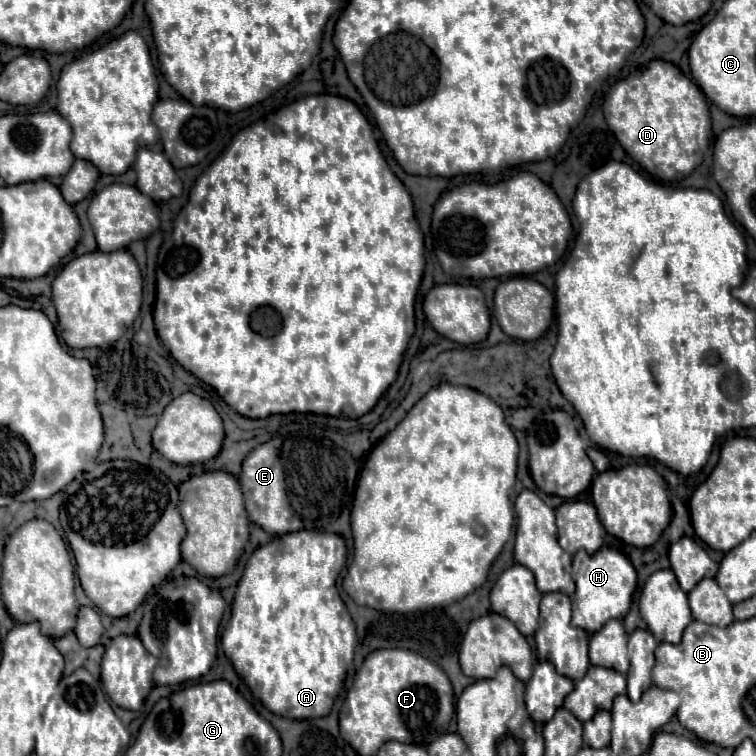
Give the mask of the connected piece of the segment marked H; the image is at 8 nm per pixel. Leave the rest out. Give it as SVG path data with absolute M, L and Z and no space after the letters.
M602 546L598 552L577 552L572 560L572 578L576 589L570 596L572 602L572 624L586 632L598 632L608 620L622 620L630 608L632 596L637 589L637 573L632 562L618 550Z

